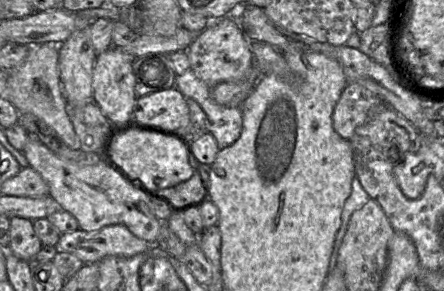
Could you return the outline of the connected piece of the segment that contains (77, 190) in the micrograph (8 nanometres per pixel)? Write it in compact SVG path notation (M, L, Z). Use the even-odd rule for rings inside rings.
M29 133L23 153L29 166L36 170L48 185L48 195L58 203L60 209L68 211L77 219L79 229L96 231L105 226L120 224L126 226L139 239L149 243L157 243L162 222L154 215L148 194L137 184L136 180L126 178L111 160L108 161L104 158L96 160L90 165L64 160L45 146L35 135Z

